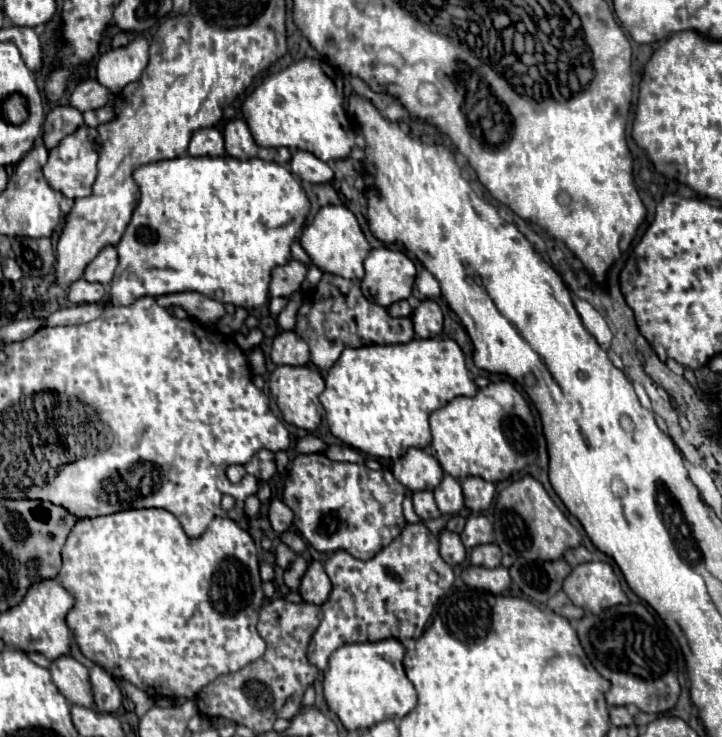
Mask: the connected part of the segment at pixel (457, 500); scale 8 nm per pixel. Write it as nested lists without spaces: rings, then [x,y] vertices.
[[[446,474],[442,482],[434,488],[434,500],[442,514],[458,514],[464,508],[464,496],[460,482]]]

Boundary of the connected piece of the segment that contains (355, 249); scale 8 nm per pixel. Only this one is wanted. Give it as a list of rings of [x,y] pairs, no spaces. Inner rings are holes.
[[[324,206],[316,212],[314,220],[310,226],[304,228],[302,232],[302,246],[310,254],[312,264],[316,264],[322,272],[338,274],[344,278],[364,278],[364,258],[370,252],[370,244],[356,220],[356,216],[346,208],[346,206]]]

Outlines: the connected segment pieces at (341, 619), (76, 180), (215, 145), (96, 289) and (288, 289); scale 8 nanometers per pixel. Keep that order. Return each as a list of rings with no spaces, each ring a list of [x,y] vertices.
[[[422,522],[406,524],[392,544],[366,562],[344,550],[336,550],[324,566],[332,582],[332,592],[322,604],[324,616],[308,646],[308,660],[318,670],[326,670],[330,654],[344,644],[378,642],[390,636],[400,642],[420,638],[434,604],[454,582],[452,566],[438,554],[438,538]]]
[[[82,126],[72,136],[66,136],[60,142],[60,146],[50,150],[48,162],[44,166],[44,176],[54,190],[60,190],[68,198],[84,198],[92,192],[92,184],[96,180],[96,162],[98,162],[94,138],[96,138],[96,130]]]
[[[200,128],[192,134],[188,152],[192,156],[224,156],[224,136],[218,128]]]
[[[84,278],[76,280],[68,288],[68,300],[74,304],[90,304],[90,302],[100,302],[106,296],[106,290],[98,282],[88,282]]]
[[[290,260],[284,266],[276,266],[272,270],[272,282],[270,282],[270,296],[282,296],[288,298],[292,292],[300,288],[300,284],[306,278],[308,268],[302,262]]]

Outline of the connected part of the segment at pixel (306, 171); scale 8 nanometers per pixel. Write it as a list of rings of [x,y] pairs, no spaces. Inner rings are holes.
[[[298,150],[292,156],[290,170],[294,176],[302,178],[304,182],[312,182],[312,184],[326,184],[334,178],[332,168],[324,160],[316,158],[310,152],[302,152],[302,150]]]

